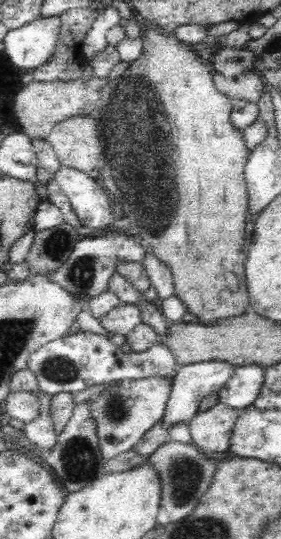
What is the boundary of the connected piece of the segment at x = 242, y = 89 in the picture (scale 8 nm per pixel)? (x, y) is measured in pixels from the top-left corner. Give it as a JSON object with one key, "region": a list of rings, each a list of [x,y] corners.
{"region":[[[215,71],[215,85],[221,93],[229,95],[233,101],[253,101],[257,103],[265,79],[255,71],[245,71],[237,77],[225,77]]]}

